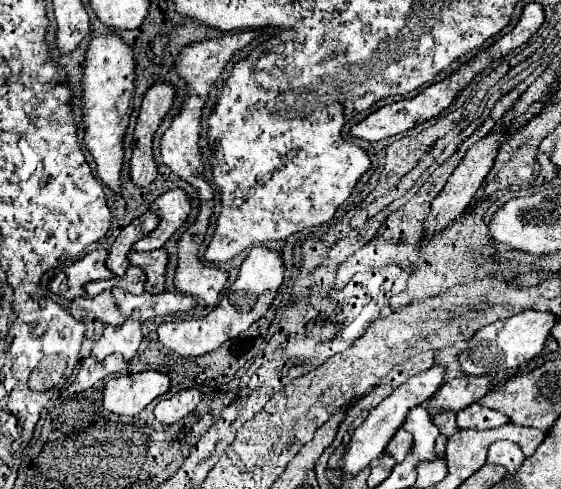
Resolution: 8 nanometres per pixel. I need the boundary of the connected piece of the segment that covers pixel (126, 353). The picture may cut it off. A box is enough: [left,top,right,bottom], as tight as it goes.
[92,314,142,360]

